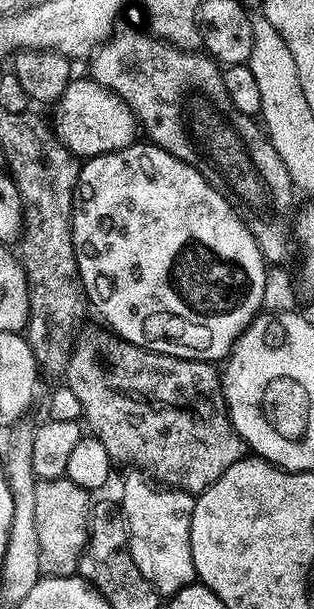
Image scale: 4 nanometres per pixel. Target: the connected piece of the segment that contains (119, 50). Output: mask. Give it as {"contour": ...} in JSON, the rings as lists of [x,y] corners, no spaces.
{"contour":[[[149,34],[139,40],[111,38],[100,45],[89,61],[89,75],[98,84],[121,97],[137,116],[141,129],[147,132],[149,143],[157,144],[165,152],[188,162],[197,168],[207,180],[213,182],[229,199],[246,221],[248,230],[256,238],[262,255],[267,261],[282,260],[286,256],[286,240],[292,236],[292,208],[296,189],[290,180],[280,154],[272,146],[263,125],[255,117],[246,116],[228,98],[224,90],[222,68],[209,55],[197,56],[194,52],[182,52],[181,47],[163,42]]]}

